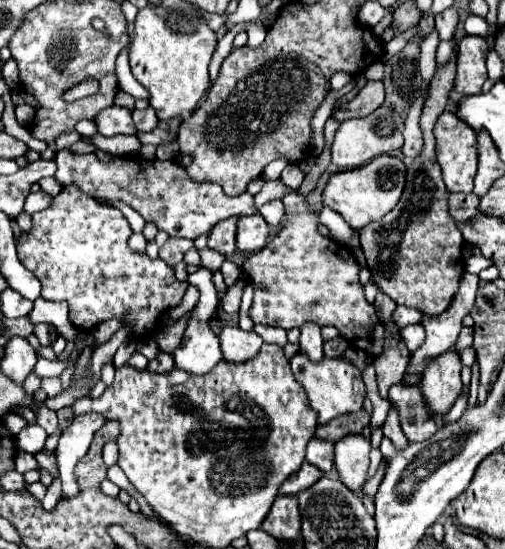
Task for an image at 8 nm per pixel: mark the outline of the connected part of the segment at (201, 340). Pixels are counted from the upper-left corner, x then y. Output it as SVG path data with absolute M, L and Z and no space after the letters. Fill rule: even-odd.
M201 267L199 271L195 271L193 275L189 275L189 283L195 285L199 291L201 291L201 297L199 297L199 303L197 307L191 311L193 317L189 321L189 327L183 335L183 341L181 345L173 351L173 359L175 359L175 367L177 369L183 369L187 373L193 373L193 375L203 375L203 373L209 373L223 357L221 357L221 347L219 347L219 341L217 341L217 335L211 331L209 327L209 319L213 317L213 313L217 311L217 305L219 305L219 299L217 299L217 291L215 291L215 285L211 281L211 271Z

